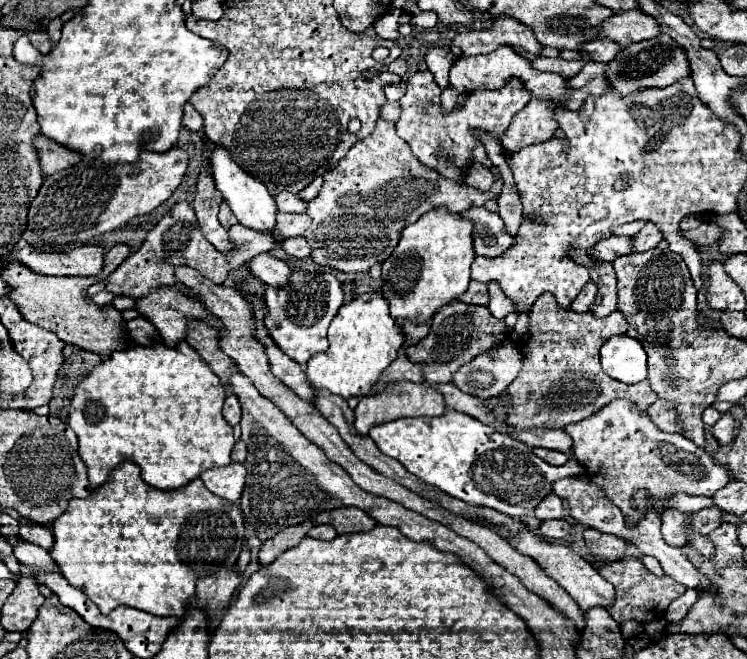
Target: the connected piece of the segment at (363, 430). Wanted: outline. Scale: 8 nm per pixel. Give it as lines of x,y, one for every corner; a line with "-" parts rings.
394,382
386,388
386,392
382,394
370,394
360,398
356,410
354,410
354,426
358,430
358,434
368,436
368,432
374,426
386,424
390,420
398,420
404,416
440,416
446,412
444,406
444,398
440,396
440,392
436,392
430,384
412,384
412,382

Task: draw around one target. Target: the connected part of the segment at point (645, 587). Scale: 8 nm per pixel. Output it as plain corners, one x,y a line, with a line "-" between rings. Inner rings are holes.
622,558
616,562
606,562
598,568
598,572
616,588
616,602
608,612
618,624
624,624
626,620
636,620
640,624
658,620
660,616
664,616
664,610
668,608
668,604
686,590
684,586
680,586
676,580
668,576
664,578
654,576
638,558

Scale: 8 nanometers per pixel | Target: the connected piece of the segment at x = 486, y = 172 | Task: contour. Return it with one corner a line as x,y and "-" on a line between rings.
474,162
474,164
472,164
472,170
470,170
468,178
466,178
468,186
478,188
478,190
482,190
482,192
488,192
496,180
498,180
498,178
490,172
490,168
484,168
480,162

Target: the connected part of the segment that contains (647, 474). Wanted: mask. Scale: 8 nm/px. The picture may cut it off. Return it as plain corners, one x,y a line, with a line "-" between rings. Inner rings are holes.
614,400
596,414
568,424
564,432
574,440
574,454
584,466
588,480
622,510
630,528
646,518
646,512
642,514
634,506
634,494
638,490
648,492
650,512
658,510
660,502
672,494
684,492
694,496
714,496
730,480
728,470
710,458
706,450
700,450
682,434
662,432
652,418
630,400

